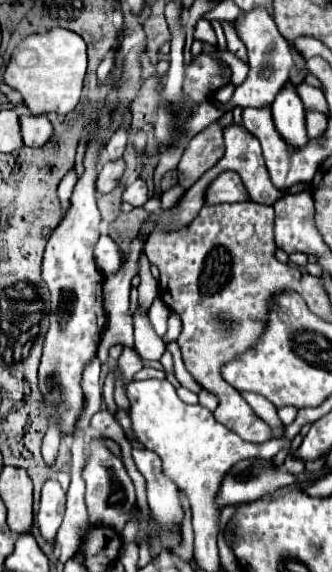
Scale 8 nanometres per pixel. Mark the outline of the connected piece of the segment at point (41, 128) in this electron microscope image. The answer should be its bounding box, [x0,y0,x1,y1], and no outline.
[20,116,54,148]

